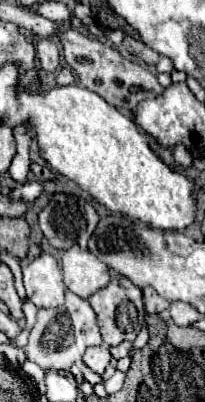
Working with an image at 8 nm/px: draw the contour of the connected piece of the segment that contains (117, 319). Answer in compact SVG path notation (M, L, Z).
M126 277L112 279L106 287L98 289L94 295L90 295L88 303L96 311L98 327L100 327L100 333L102 333L102 339L104 339L106 345L116 347L124 339L136 339L136 335L138 335L138 331L142 329L142 323L144 323L142 291L136 285L132 285Z

